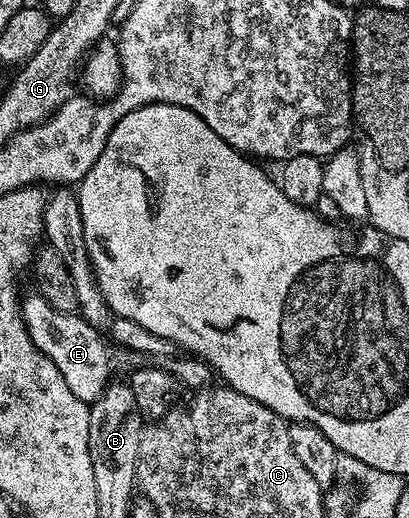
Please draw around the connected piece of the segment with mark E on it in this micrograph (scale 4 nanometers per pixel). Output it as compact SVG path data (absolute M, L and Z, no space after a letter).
M39 292L24 294L20 300L20 311L28 329L30 340L38 352L42 352L52 361L54 368L62 372L62 380L66 380L70 392L78 396L78 400L91 404L102 396L102 392L113 381L112 350L109 339L100 335L101 331L92 326L79 313L63 314L45 300Z

